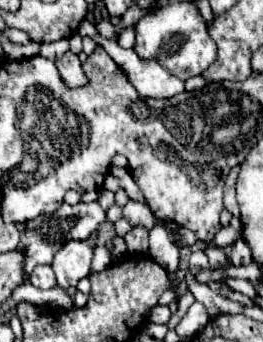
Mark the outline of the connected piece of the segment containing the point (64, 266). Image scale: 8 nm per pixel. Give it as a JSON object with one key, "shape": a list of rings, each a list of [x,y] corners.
{"shape":[[[67,240],[53,258],[53,270],[57,276],[57,286],[69,288],[77,286],[81,278],[91,274],[93,248],[83,240]]]}

